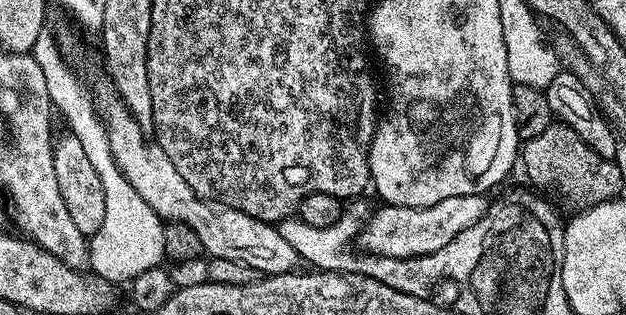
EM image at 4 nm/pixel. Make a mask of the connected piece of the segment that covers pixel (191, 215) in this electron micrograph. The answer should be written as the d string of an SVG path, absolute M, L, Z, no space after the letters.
M103 82L97 85L96 91L94 87L94 102L108 128L114 161L126 181L130 181L138 197L142 197L142 201L146 201L146 205L150 205L156 215L169 223L190 225L190 229L198 233L198 241L202 241L205 252L211 258L241 262L261 276L284 275L301 266L300 255L294 253L294 248L283 240L280 231L273 224L264 223L238 209L230 209L221 203L210 203L207 199L198 197L198 193L194 193L194 189L190 189L190 185L182 181L182 173L174 169L174 161L166 157L163 149L153 145L150 139L148 144L148 139L144 136L145 128L128 112L128 106L120 100L120 95L111 82Z

